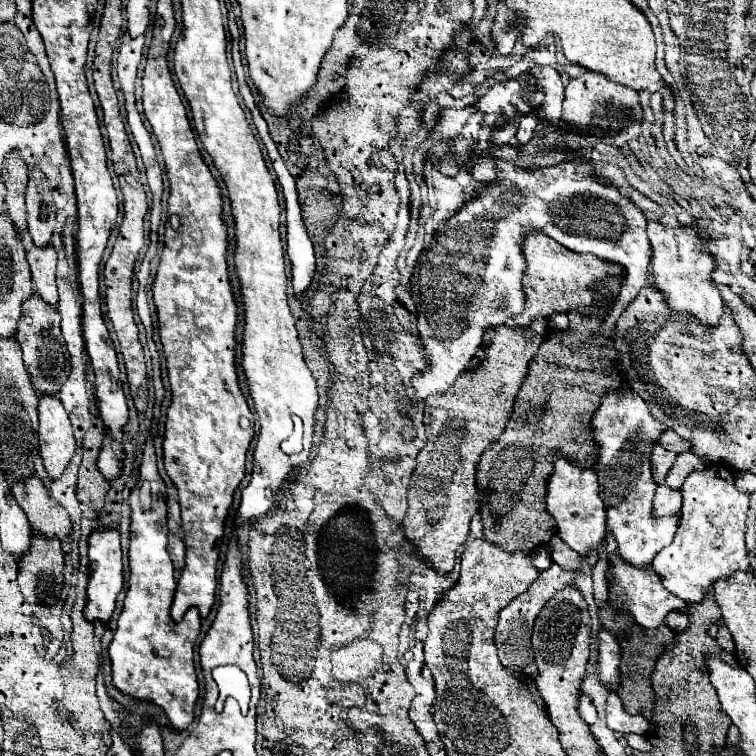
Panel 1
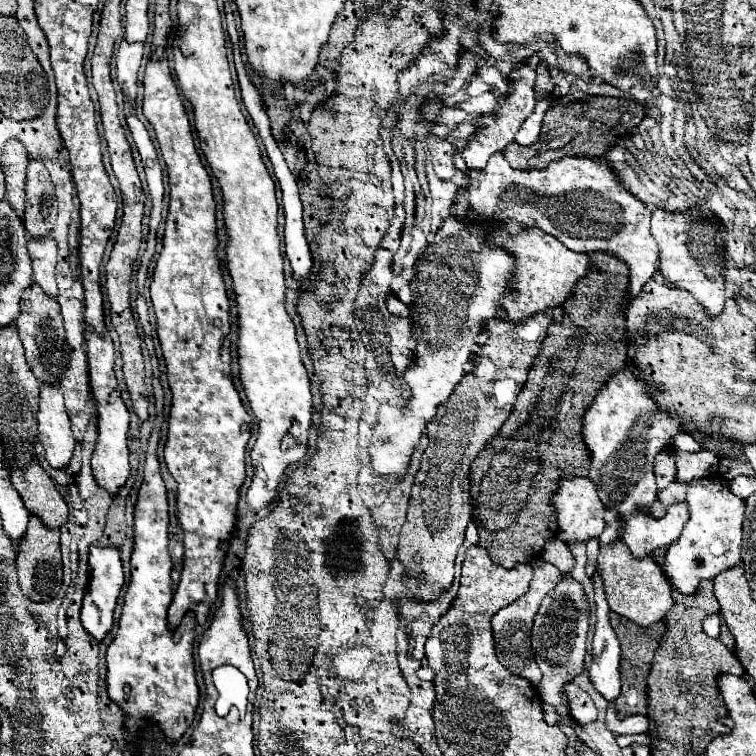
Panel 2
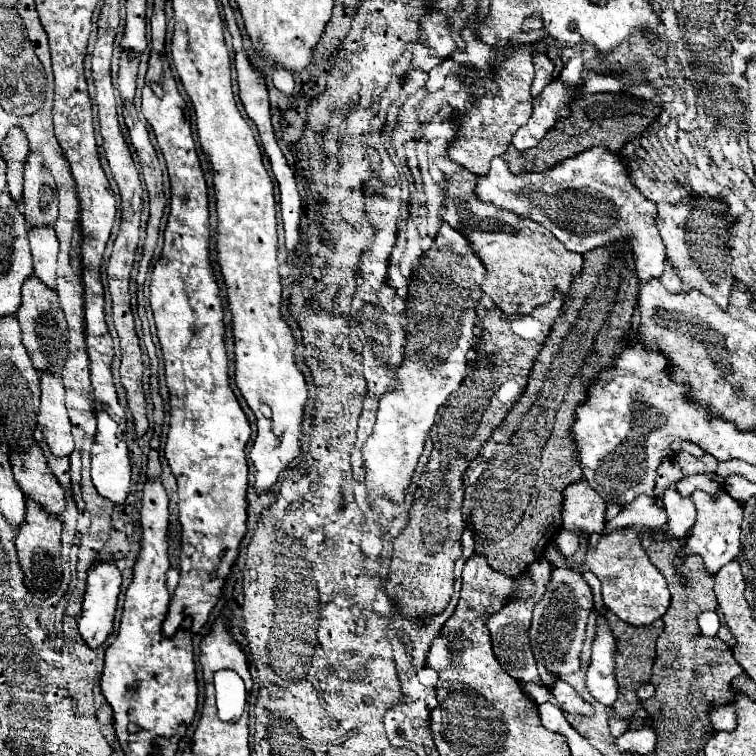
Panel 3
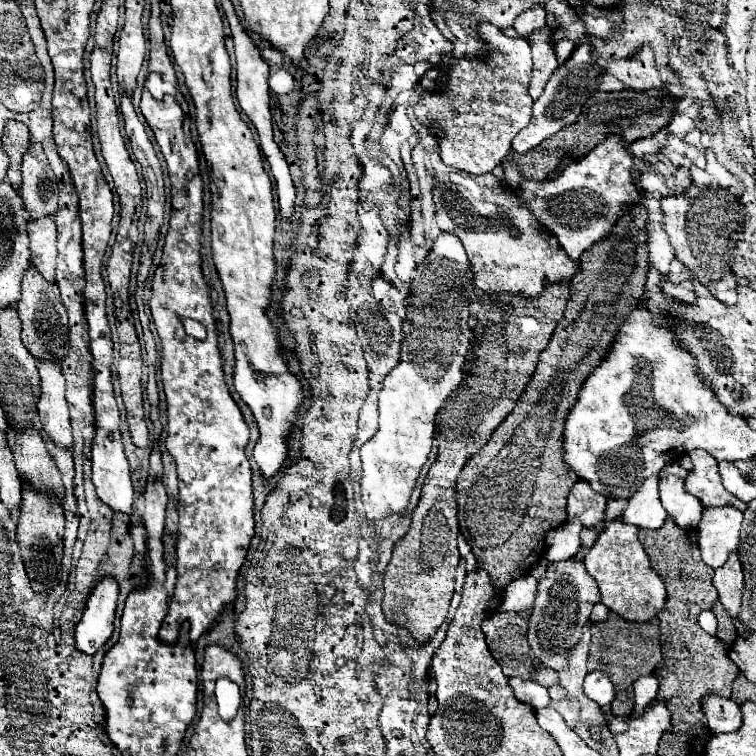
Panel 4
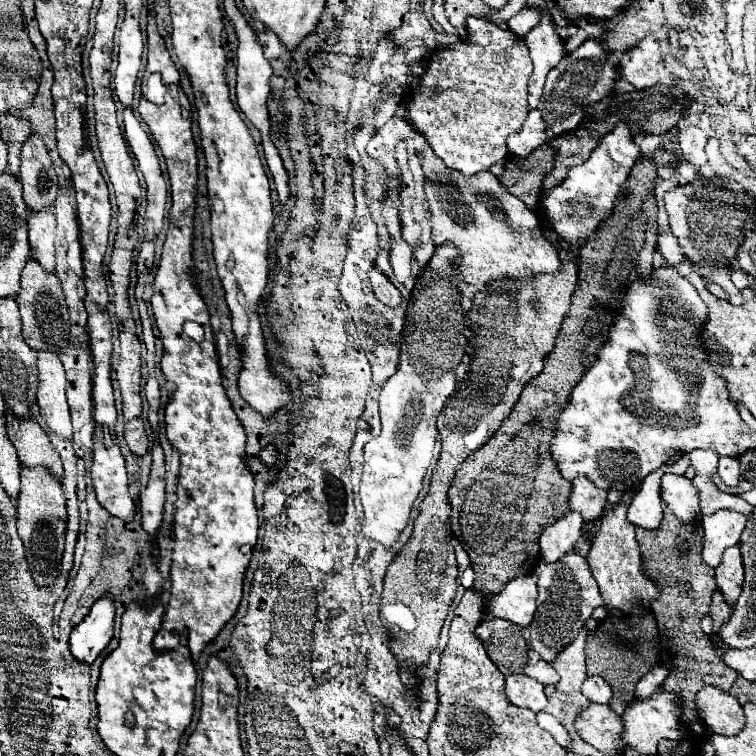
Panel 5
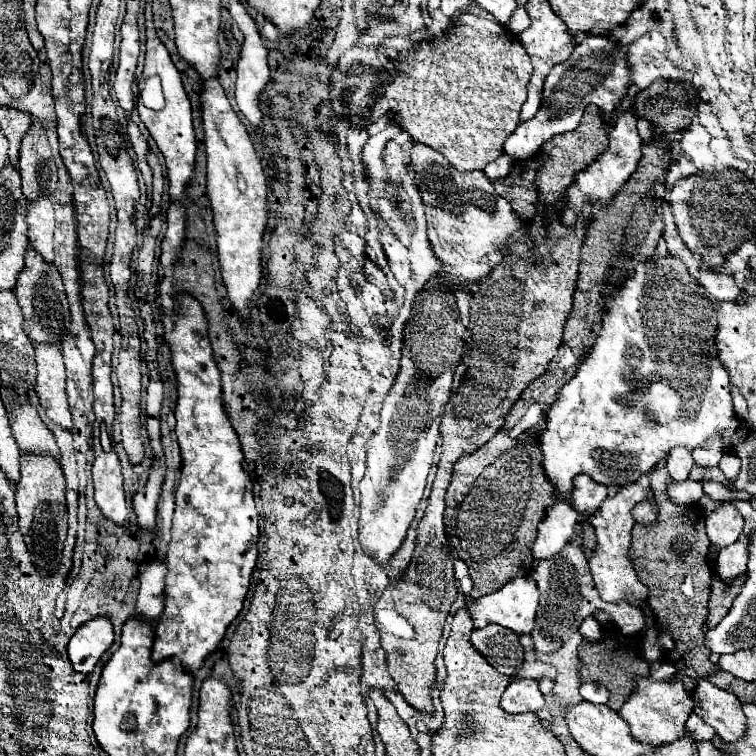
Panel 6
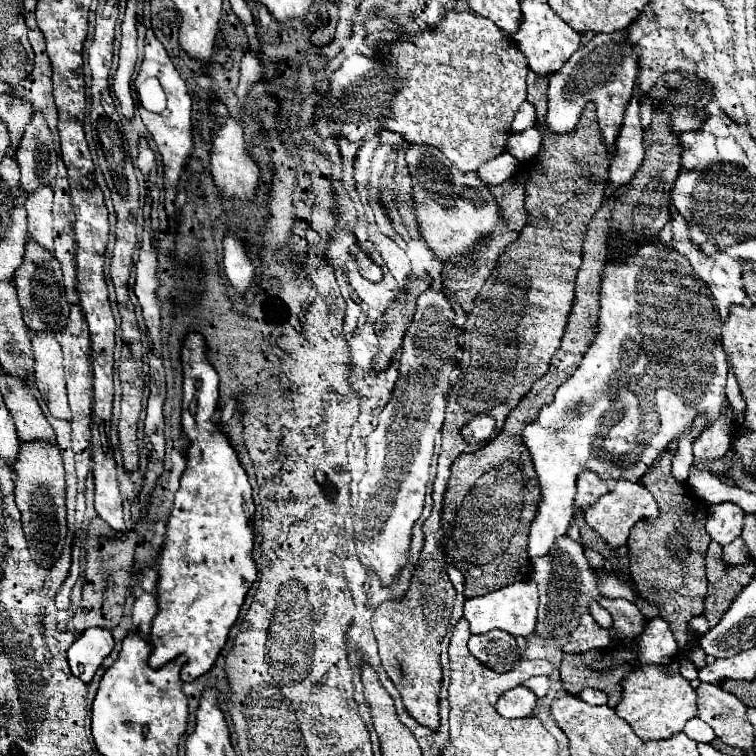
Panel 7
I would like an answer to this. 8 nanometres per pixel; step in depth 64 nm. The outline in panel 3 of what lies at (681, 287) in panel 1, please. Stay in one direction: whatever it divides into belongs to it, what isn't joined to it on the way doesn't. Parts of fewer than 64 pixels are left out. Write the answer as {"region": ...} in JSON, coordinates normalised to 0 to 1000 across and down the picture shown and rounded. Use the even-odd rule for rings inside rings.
{"region":[[[989,246],[992,251],[984,254],[984,272],[971,270],[966,272],[966,267],[960,265],[963,259],[958,257],[947,257],[947,259],[921,259],[913,265],[902,265],[897,270],[886,270],[886,267],[870,267],[870,304],[873,312],[881,323],[881,333],[884,333],[884,344],[889,347],[892,357],[897,360],[897,365],[902,368],[902,373],[913,376],[918,384],[931,386],[934,392],[939,392],[942,397],[950,399],[952,407],[960,407],[968,378],[974,373],[971,362],[968,362],[968,341],[966,341],[966,317],[971,315],[971,299],[979,294],[979,283],[987,283],[989,267],[995,267],[995,251],[997,246]]]}

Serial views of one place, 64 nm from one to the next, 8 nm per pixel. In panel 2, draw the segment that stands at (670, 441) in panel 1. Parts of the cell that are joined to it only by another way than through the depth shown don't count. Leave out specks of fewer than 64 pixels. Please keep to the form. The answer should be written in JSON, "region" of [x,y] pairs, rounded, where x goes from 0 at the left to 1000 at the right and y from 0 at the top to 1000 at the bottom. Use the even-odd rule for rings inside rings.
{"region":[[[905,574],[905,577],[894,577],[894,585],[889,587],[889,593],[893,597],[907,597],[907,598],[926,598],[929,590],[923,585],[915,582],[915,577]]]}

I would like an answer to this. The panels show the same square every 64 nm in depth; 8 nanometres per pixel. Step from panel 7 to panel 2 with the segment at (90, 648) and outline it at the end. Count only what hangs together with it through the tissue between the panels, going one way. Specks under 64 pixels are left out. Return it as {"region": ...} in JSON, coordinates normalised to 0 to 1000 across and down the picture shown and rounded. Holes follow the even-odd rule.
{"region":[[[122,722],[119,743],[116,743],[116,772],[114,772],[114,786],[108,796],[108,828],[127,849],[132,849],[151,825],[151,804],[153,804],[153,794],[156,794],[161,772],[164,772],[164,762],[161,762],[156,728]]]}

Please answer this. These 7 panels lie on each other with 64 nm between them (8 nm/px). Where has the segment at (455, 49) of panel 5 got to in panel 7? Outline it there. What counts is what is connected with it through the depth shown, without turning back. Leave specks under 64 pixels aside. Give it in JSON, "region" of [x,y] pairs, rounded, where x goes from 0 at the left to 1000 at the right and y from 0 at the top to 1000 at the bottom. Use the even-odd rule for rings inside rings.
{"region":[[[593,13],[587,19],[587,24],[574,34],[574,37],[566,37],[561,42],[550,42],[545,48],[537,48],[537,45],[529,45],[524,53],[519,56],[511,56],[505,58],[503,69],[497,69],[492,77],[484,77],[484,74],[463,74],[452,82],[452,98],[444,98],[455,106],[447,106],[447,114],[444,114],[444,101],[437,101],[434,108],[434,119],[421,119],[421,127],[423,132],[415,138],[415,164],[413,164],[413,172],[423,180],[423,183],[437,183],[437,180],[444,180],[444,183],[458,183],[460,188],[471,188],[471,185],[481,185],[484,180],[492,180],[495,175],[500,172],[516,172],[516,175],[524,175],[529,177],[537,188],[548,188],[548,190],[569,190],[569,193],[577,193],[582,201],[587,201],[593,206],[595,214],[601,214],[611,228],[630,228],[640,214],[656,209],[659,204],[669,201],[669,188],[672,188],[672,180],[675,180],[675,159],[680,156],[680,148],[685,146],[685,140],[696,132],[696,98],[698,98],[698,85],[696,85],[696,74],[690,74],[690,69],[685,69],[683,58],[677,56],[677,50],[669,50],[664,48],[664,42],[659,42],[659,37],[653,37],[651,26],[643,26],[638,21],[627,21],[622,16],[601,16],[601,13]]]}

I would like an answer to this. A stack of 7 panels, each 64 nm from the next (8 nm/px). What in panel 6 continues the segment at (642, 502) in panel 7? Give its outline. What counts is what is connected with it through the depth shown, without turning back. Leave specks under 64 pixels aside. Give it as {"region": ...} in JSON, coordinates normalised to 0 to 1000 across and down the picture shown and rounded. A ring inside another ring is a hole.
{"region":[[[844,638],[841,640],[828,640],[828,643],[817,643],[817,651],[812,656],[804,656],[796,669],[778,683],[778,690],[780,696],[786,698],[788,704],[788,712],[791,712],[791,725],[786,728],[783,738],[780,738],[780,751],[783,751],[783,759],[786,759],[786,770],[788,770],[788,778],[794,783],[794,788],[804,796],[820,796],[820,794],[828,794],[833,799],[841,799],[841,802],[849,802],[854,796],[854,788],[857,788],[857,778],[852,772],[847,772],[847,767],[841,767],[841,757],[839,757],[839,749],[831,738],[831,720],[836,714],[836,696],[839,696],[839,685],[836,685],[836,675],[841,667],[847,664],[860,664],[868,675],[868,667],[865,667],[865,656],[860,653],[857,646],[847,643]]]}

